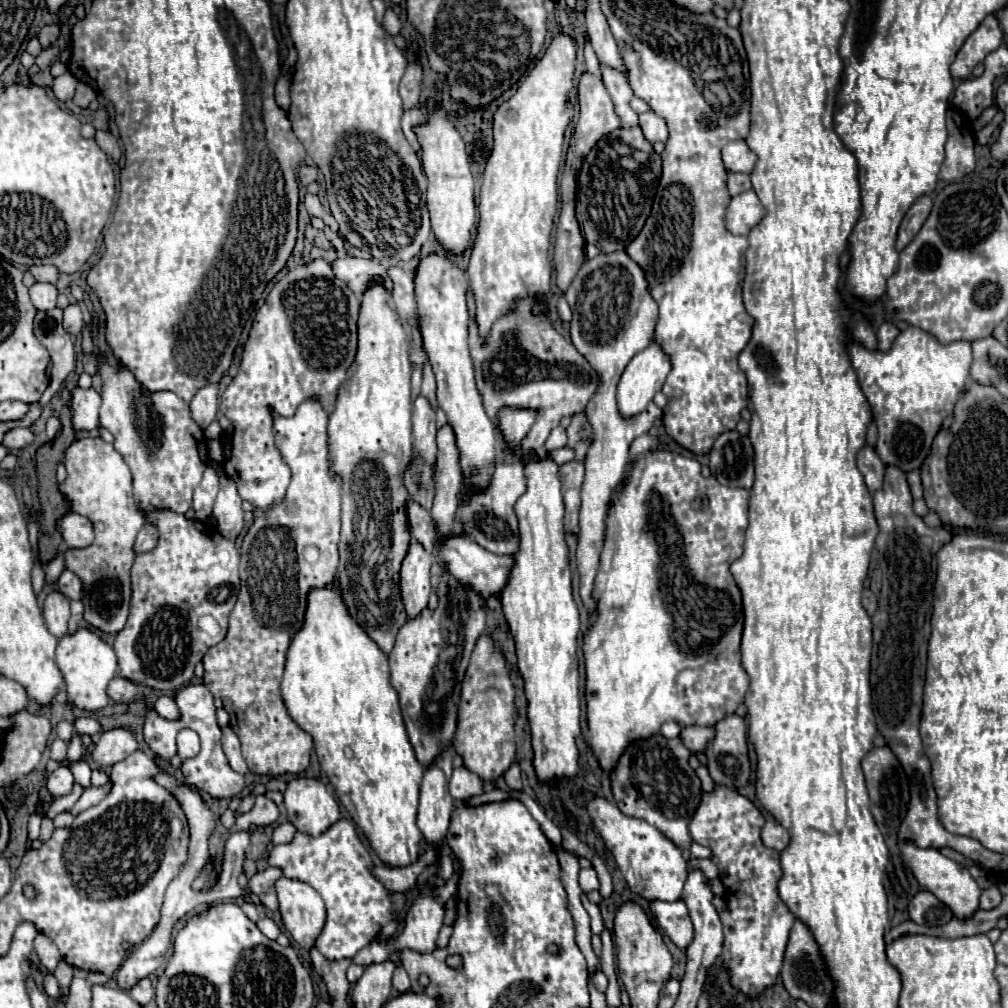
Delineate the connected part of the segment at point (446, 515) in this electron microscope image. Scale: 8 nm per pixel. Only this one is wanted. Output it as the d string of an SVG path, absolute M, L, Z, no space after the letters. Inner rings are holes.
M450 424L438 428L438 458L436 458L436 498L430 510L440 534L450 534L454 528L454 512L462 486L460 452Z

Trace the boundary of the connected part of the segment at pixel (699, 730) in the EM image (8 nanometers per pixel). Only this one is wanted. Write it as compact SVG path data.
M686 726L680 734L684 746L692 752L692 754L698 754L698 752L706 752L706 746L712 742L714 738L714 728L710 726Z

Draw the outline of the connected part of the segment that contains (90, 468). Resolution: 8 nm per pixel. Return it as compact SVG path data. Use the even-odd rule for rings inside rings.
M80 438L73 442L65 454L68 478L58 486L70 502L70 512L86 516L94 524L94 542L88 548L66 548L66 568L82 582L84 620L100 632L118 634L130 610L130 568L134 564L134 540L144 526L142 510L134 500L132 474L122 454L102 438Z

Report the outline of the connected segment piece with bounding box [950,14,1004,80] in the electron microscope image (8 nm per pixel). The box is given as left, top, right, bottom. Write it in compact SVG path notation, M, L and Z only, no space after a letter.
M990 14L982 20L982 24L968 36L964 46L960 48L956 60L950 66L952 78L966 80L972 76L972 70L978 62L982 62L990 52L994 52L1002 44L1002 28L996 14Z

